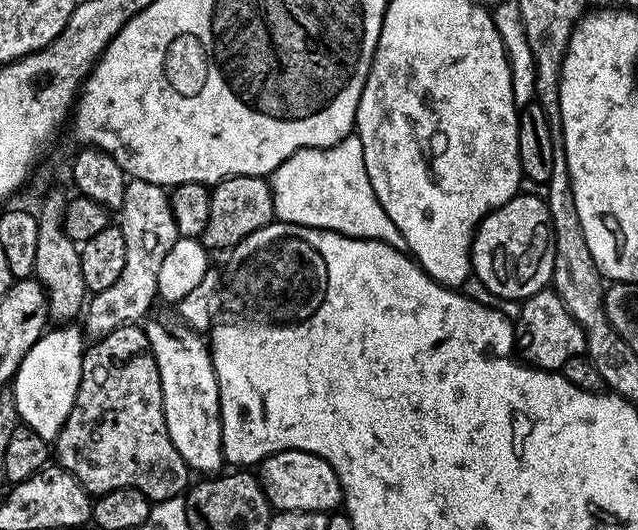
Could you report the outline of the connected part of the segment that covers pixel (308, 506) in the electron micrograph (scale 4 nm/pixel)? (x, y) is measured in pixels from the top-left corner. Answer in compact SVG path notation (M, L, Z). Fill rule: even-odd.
M286 449L271 453L258 466L257 476L263 485L267 502L275 511L309 511L330 513L340 508L343 488L329 463L315 453Z

